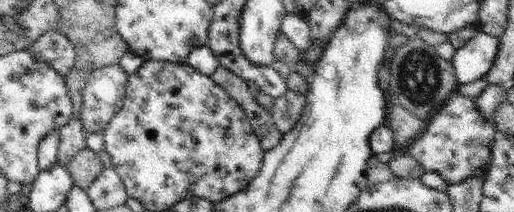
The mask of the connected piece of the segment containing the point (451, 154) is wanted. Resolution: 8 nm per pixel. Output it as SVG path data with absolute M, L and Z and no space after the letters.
M458 91L441 106L441 111L426 124L419 139L406 148L407 153L417 159L425 173L438 173L449 186L476 176L486 177L492 162L492 143L498 135L494 120L485 119L477 109L475 99L469 99Z

